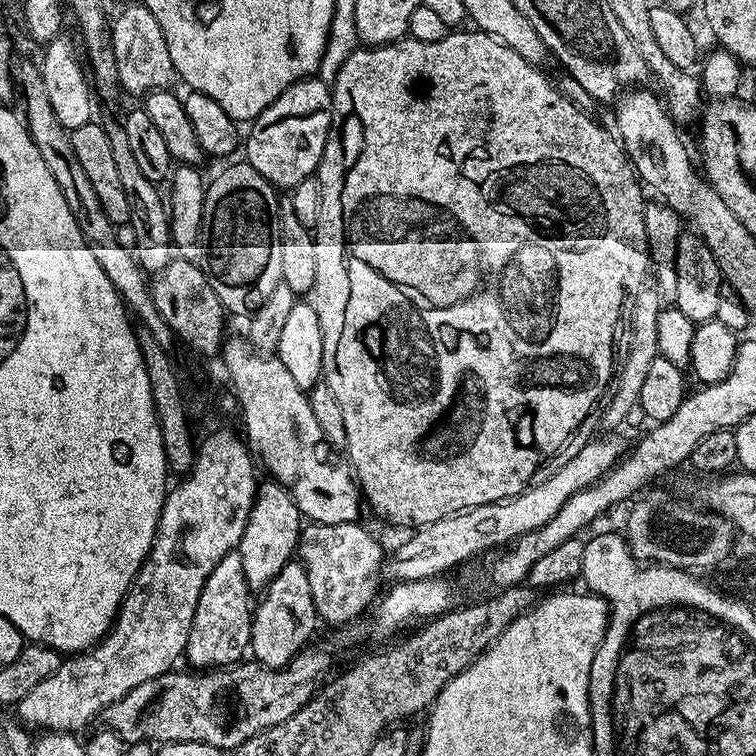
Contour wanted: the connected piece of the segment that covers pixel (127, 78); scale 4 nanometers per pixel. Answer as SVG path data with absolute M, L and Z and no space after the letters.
M142 2L128 4L116 17L111 17L110 31L112 49L118 62L118 78L121 89L137 98L159 88L171 89L172 80L177 79L174 62L170 62L170 49L166 47L166 34L162 34L162 26L158 26L158 18L150 14L150 10Z

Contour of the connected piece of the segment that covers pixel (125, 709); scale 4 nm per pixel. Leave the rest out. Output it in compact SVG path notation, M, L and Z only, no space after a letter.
M311 647L299 652L284 668L266 668L255 662L229 664L227 668L212 670L173 670L154 678L150 682L142 682L142 686L134 686L126 698L118 698L102 713L102 720L107 727L123 738L125 745L155 742L157 745L196 742L206 743L221 750L235 750L242 742L254 738L259 732L265 732L270 726L278 726L278 722L286 722L310 698L315 696L326 681L333 675L332 656L320 648Z

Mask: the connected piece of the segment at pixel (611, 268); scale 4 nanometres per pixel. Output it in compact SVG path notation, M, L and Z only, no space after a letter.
M464 30L449 31L448 35L443 36L438 42L418 42L411 38L405 38L395 40L392 44L382 44L376 47L360 46L350 54L346 58L346 62L342 64L340 74L330 85L332 121L318 169L320 213L314 229L316 253L318 254L314 303L318 314L318 326L322 326L322 366L324 367L322 380L323 383L335 387L338 407L342 410L342 422L346 426L346 442L344 443L346 453L348 452L346 460L356 477L367 507L369 504L382 519L389 520L390 523L397 524L400 528L408 528L407 530L415 530L424 527L425 524L433 524L456 512L463 512L466 508L482 506L495 500L505 500L508 496L515 496L517 492L529 487L537 478L543 478L549 472L553 472L555 468L560 468L566 462L570 462L570 458L574 458L574 454L578 454L578 450L582 450L582 446L586 446L588 441L593 439L594 433L600 428L600 416L604 412L604 405L618 373L616 343L619 340L621 343L626 336L628 292L635 293L641 287L639 284L643 282L644 276L646 280L650 272L646 226L644 225L646 197L640 193L641 181L619 139L611 131L608 133L598 121L591 120L592 116L587 111L568 100L555 83L551 84L540 73L541 69L537 65L526 62L526 58L514 54L514 50L507 48L503 42L492 36L487 36L482 31L460 31Z

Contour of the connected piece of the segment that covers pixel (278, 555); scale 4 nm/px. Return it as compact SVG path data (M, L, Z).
M268 478L257 487L256 501L250 510L250 518L246 522L246 530L242 530L240 547L242 570L246 574L248 591L253 594L263 593L268 583L276 577L278 570L286 566L297 555L300 543L302 517L294 498L288 489Z

